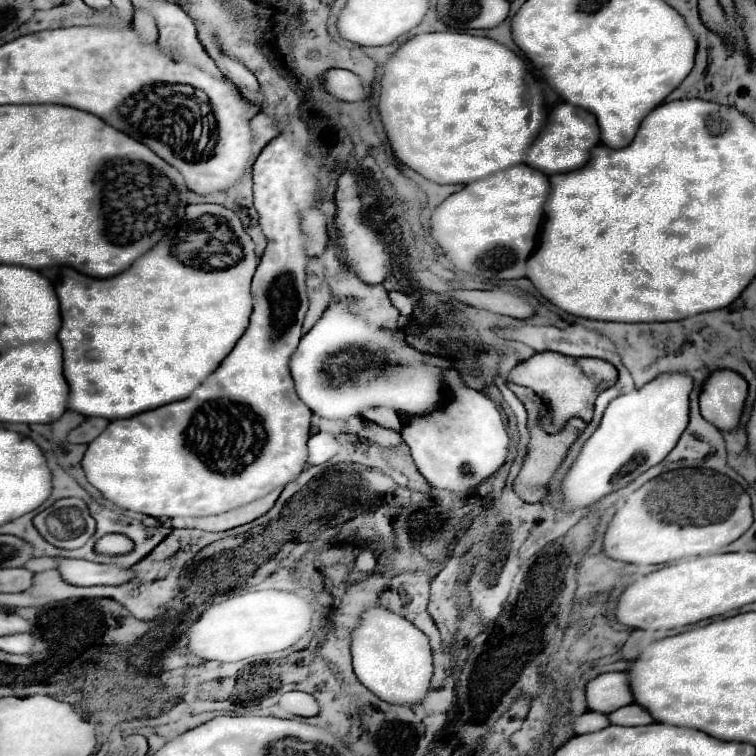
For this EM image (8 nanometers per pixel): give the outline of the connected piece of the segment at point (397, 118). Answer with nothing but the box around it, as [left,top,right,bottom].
[380,33,548,185]

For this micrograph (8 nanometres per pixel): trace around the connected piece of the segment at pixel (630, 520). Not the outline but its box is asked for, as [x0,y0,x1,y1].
[604,469,752,565]

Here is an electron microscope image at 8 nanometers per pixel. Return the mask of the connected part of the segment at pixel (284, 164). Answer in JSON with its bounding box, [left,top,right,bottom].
[82,133,318,517]

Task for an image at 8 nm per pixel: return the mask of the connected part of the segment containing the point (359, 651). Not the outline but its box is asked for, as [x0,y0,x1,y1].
[352,607,434,707]

